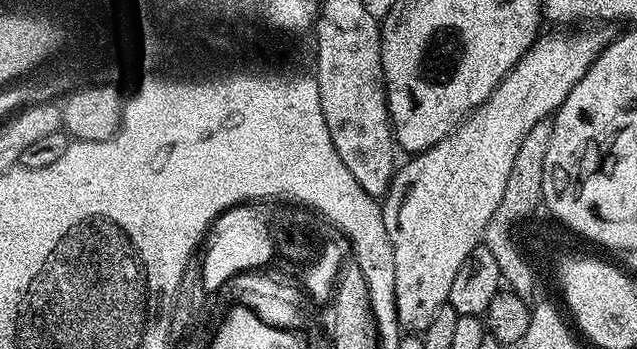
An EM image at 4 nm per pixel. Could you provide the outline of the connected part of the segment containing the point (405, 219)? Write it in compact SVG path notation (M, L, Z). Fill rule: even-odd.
M609 24L561 33L565 34L542 33L478 110L474 110L447 137L439 140L439 144L421 154L412 155L405 160L409 162L401 162L394 169L380 208L391 248L395 252L395 308L397 325L402 331L425 331L435 312L448 303L455 272L459 272L463 260L467 260L467 256L484 239L487 224L495 208L499 208L499 200L503 200L503 188L507 188L507 176L511 176L511 164L515 164L523 136L527 136L537 122L548 119L561 107L571 88L583 80L587 68L591 68L593 61L615 37L614 27Z

